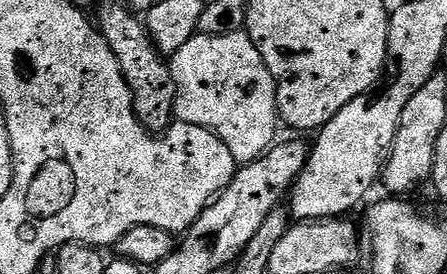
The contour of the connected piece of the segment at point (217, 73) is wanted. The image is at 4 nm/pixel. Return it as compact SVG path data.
M229 31L227 35L196 34L178 53L170 56L172 80L176 86L174 115L179 122L198 125L211 131L230 149L237 164L252 163L277 142L276 82L272 79L262 53L244 31Z

